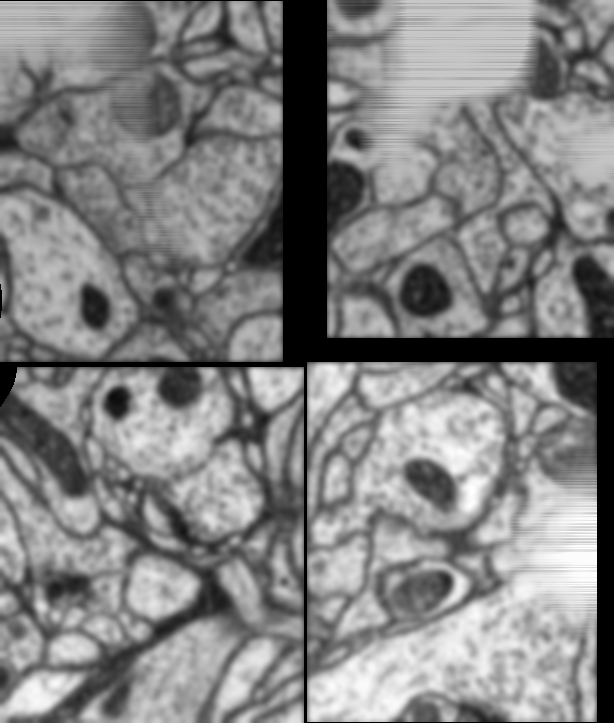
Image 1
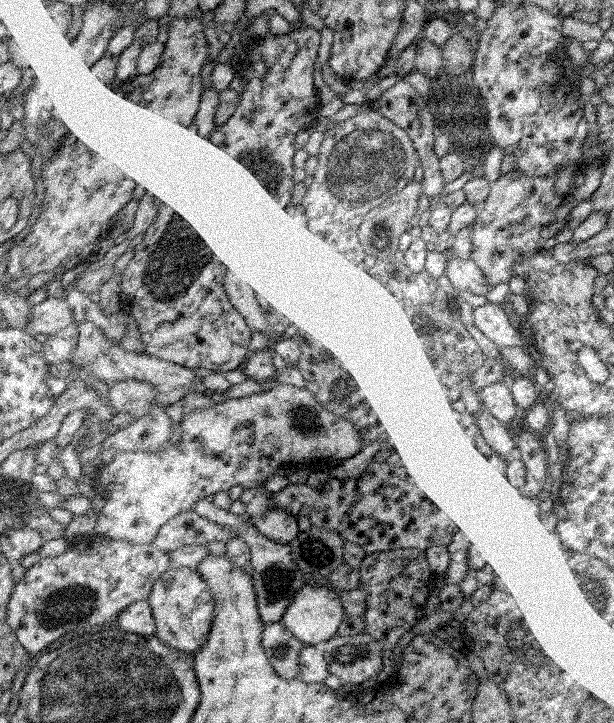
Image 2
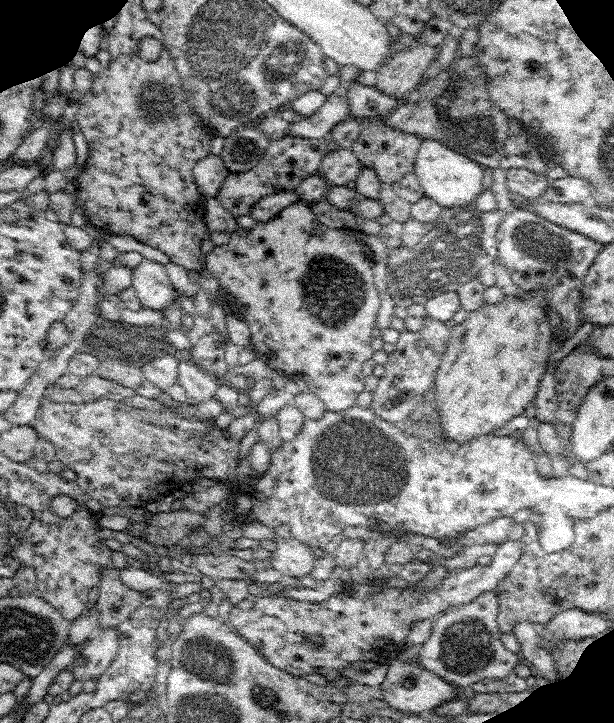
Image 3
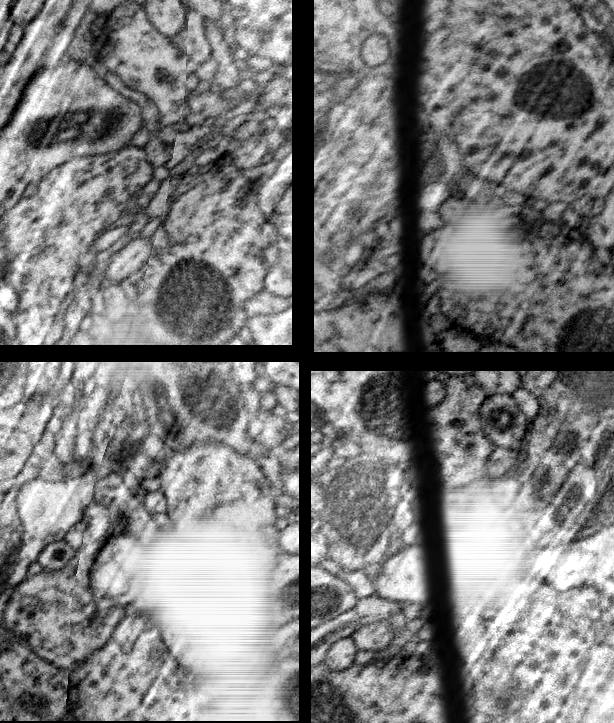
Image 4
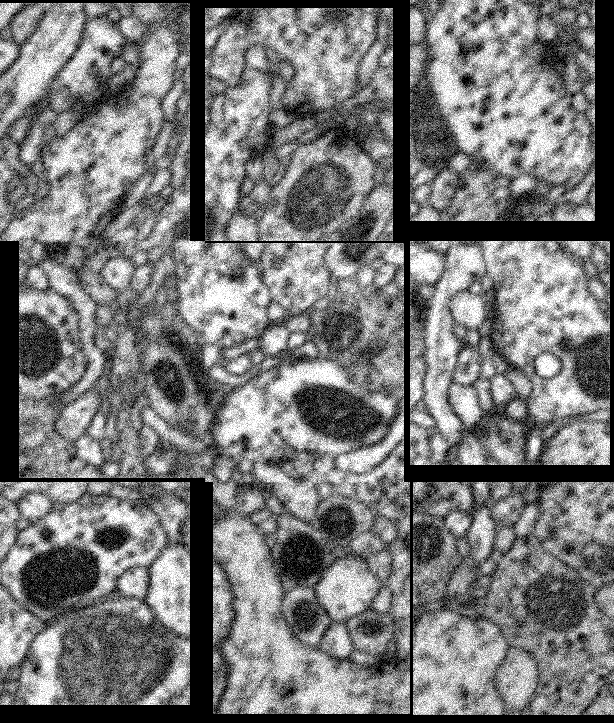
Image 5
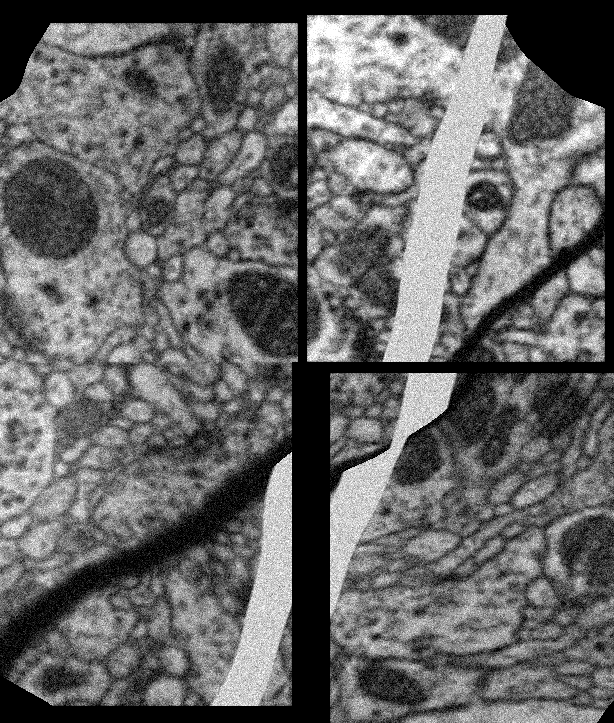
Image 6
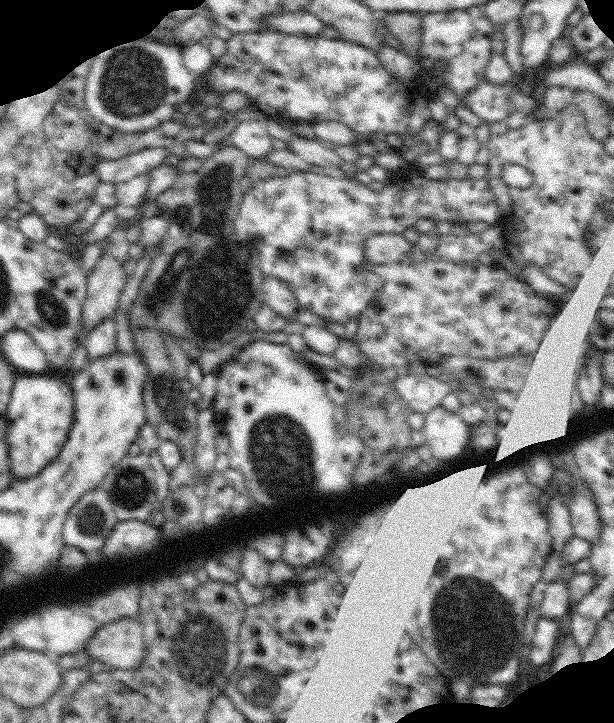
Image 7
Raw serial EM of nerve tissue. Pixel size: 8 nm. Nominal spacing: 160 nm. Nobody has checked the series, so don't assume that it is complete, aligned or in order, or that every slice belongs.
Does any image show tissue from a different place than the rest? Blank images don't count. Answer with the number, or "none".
1

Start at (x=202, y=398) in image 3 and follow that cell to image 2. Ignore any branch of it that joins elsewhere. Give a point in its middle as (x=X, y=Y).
(x=470, y=277)

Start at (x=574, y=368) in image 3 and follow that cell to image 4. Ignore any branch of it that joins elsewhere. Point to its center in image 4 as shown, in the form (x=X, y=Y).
(x=111, y=491)

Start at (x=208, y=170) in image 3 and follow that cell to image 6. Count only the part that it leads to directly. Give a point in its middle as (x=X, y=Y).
(x=141, y=247)

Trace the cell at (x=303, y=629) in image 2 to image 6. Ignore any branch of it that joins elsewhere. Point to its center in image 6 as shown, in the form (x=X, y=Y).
(x=370, y=166)

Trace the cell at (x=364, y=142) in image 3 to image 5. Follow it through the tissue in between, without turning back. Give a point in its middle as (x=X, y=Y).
(x=422, y=556)

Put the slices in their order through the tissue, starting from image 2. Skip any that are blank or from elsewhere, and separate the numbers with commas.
2, 5, 7, 6, 4, 3

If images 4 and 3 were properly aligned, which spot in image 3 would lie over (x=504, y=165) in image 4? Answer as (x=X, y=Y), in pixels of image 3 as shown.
(x=55, y=281)

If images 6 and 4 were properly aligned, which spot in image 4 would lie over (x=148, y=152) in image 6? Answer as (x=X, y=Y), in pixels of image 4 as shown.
(x=547, y=468)

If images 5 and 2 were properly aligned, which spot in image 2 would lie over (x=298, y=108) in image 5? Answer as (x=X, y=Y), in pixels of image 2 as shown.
(x=337, y=81)

